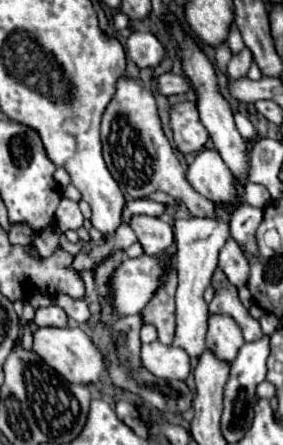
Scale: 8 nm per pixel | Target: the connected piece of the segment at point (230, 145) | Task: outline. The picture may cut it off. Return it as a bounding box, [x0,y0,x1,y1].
[173,25,249,183]

